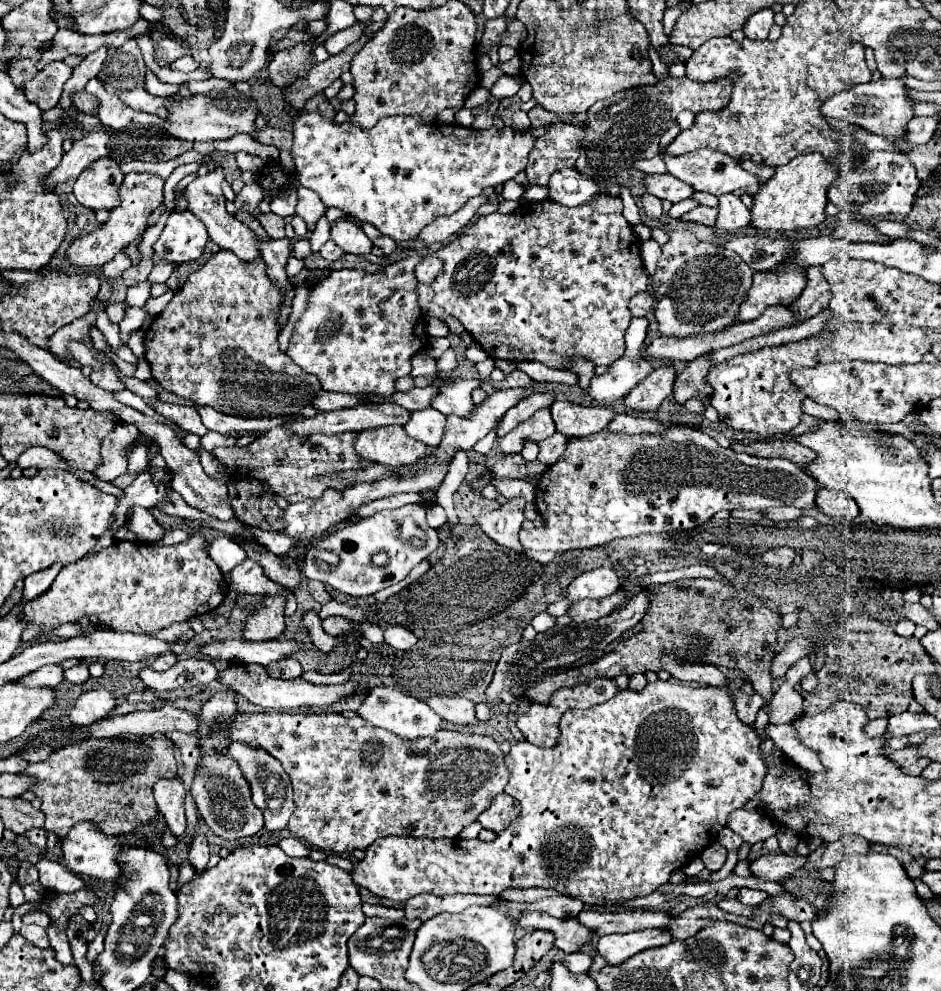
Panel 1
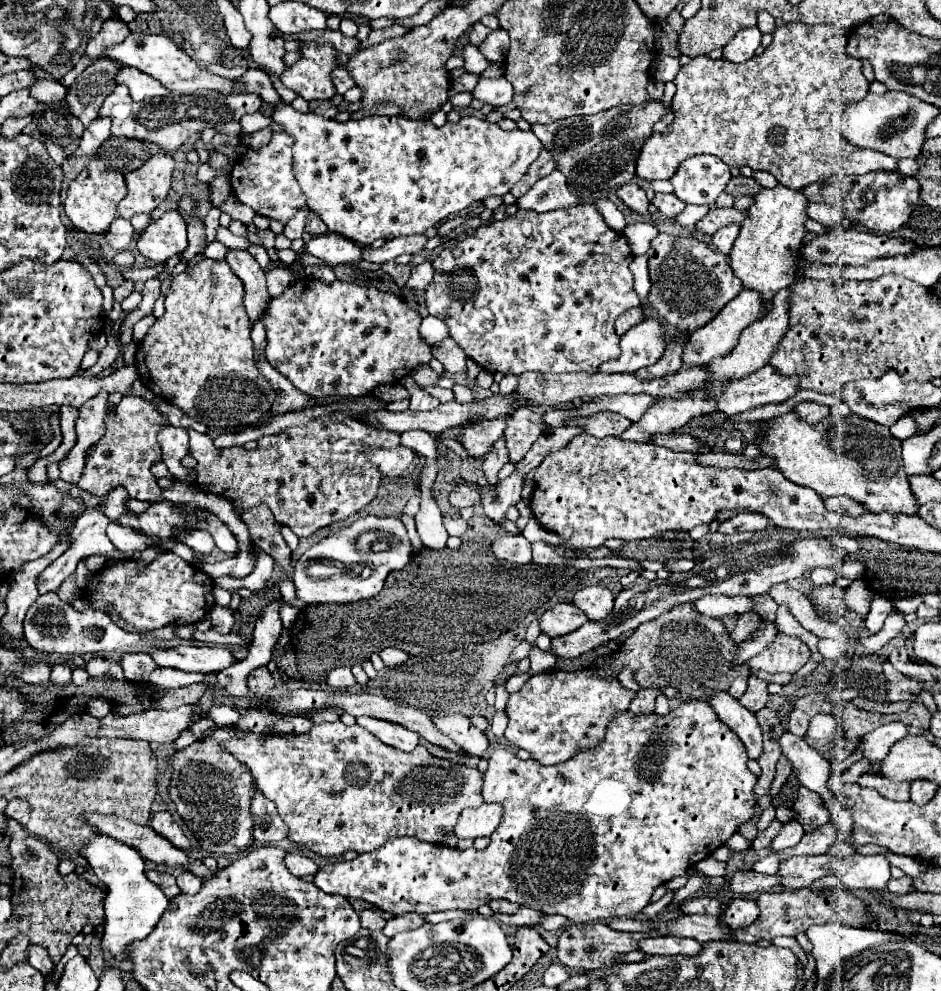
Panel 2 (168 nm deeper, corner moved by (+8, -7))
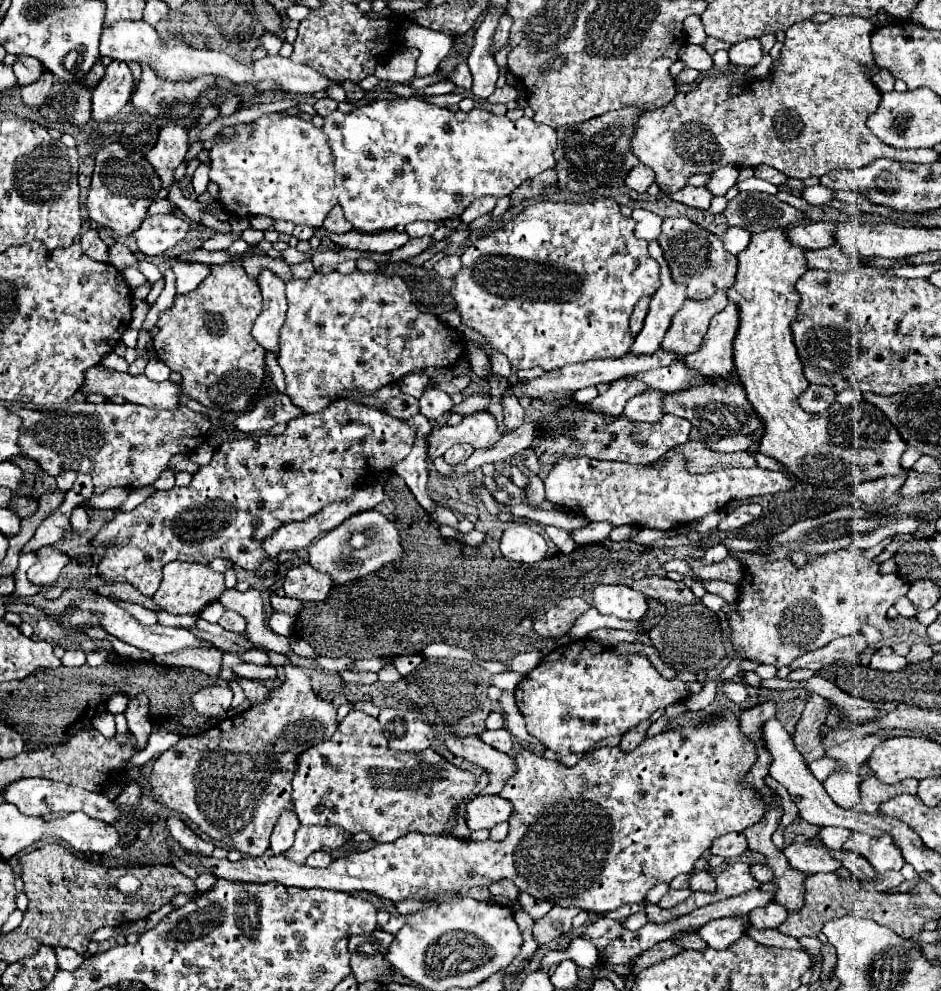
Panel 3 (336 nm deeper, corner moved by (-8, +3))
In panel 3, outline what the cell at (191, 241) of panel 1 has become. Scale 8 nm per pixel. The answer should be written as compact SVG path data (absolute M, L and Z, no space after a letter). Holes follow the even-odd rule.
M178 214L148 216L140 230L134 232L138 250L146 256L160 256L174 248L188 232L190 224Z

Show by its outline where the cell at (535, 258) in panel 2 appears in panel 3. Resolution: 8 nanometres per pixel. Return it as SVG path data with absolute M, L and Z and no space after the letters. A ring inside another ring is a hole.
M600 198L592 204L554 204L554 202L538 202L518 214L516 220L508 222L500 230L480 238L478 242L470 244L462 254L462 270L454 276L452 296L456 298L456 310L462 314L462 324L480 332L494 350L502 352L514 368L544 368L544 370L558 370L562 366L574 362L588 362L596 358L620 358L624 356L634 338L628 334L628 318L642 296L652 296L658 286L658 262L648 254L648 242L636 240L634 236L634 220L620 214L620 206L612 198Z

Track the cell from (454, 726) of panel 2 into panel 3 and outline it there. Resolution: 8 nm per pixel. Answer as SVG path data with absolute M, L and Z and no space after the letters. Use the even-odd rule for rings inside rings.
M502 728L502 730L484 730L482 734L480 734L480 740L482 742L486 742L488 746L492 746L492 748L496 748L496 750L500 750L500 752L510 752L512 750L512 736Z

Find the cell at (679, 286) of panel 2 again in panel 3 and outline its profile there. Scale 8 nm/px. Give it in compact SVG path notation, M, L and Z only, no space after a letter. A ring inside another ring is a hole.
M676 216L676 218L664 218L658 244L664 250L664 258L672 270L674 282L682 282L686 286L688 298L704 300L710 298L714 290L728 290L728 286L732 286L738 260L732 258L732 254L724 252L720 236L704 230L702 226L690 222L688 218Z

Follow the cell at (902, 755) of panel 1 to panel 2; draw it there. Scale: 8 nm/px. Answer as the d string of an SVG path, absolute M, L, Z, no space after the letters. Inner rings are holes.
M876 772L862 774L858 778L858 782L860 782L860 786L876 788L882 796L886 796L890 800L910 800L910 784L908 782L892 782L890 778L876 774Z

